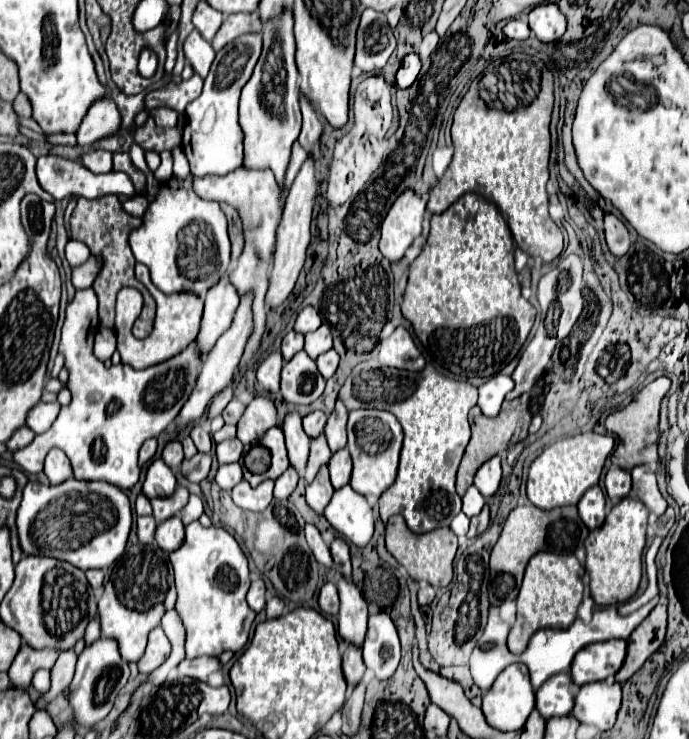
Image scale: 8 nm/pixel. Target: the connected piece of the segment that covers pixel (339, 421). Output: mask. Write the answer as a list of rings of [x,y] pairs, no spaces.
[[[337,399],[335,411],[329,415],[329,421],[325,425],[325,437],[329,441],[331,451],[341,451],[347,445],[347,433],[345,433],[345,423],[347,423],[347,409],[345,405]]]

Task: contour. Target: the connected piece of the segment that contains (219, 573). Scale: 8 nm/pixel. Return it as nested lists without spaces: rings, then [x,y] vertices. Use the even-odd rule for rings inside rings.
[[[199,521],[185,527],[183,545],[169,555],[171,565],[175,569],[175,585],[177,585],[177,605],[175,611],[181,617],[185,627],[185,657],[219,657],[223,651],[241,651],[249,639],[249,629],[255,619],[255,611],[247,605],[245,595],[249,589],[249,567],[247,557],[235,537],[227,533],[223,527],[201,527]]]

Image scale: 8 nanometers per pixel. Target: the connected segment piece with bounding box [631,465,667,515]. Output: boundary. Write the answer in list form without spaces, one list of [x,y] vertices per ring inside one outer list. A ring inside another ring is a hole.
[[[637,465],[631,471],[631,477],[633,477],[633,495],[639,501],[643,501],[649,511],[653,511],[655,515],[663,515],[667,509],[667,501],[659,493],[655,473],[647,465]]]

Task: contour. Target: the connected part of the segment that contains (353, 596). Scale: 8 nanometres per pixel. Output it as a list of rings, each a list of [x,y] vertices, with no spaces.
[[[339,579],[337,589],[341,599],[341,609],[337,619],[339,635],[349,645],[363,647],[367,635],[367,601],[353,583],[347,583],[347,579]]]

